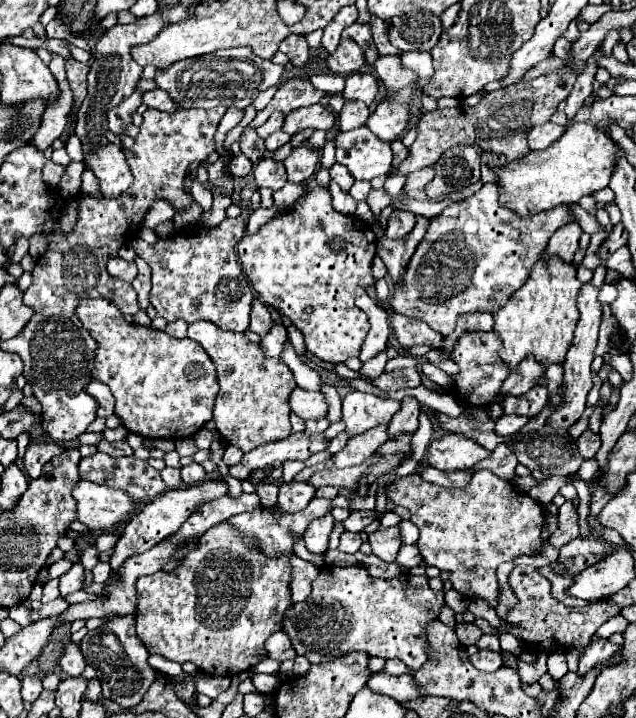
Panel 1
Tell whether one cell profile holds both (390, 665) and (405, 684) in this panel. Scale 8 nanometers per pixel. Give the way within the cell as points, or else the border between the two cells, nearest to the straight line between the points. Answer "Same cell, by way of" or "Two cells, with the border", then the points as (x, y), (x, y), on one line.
Two cells, with the border (383, 672), (391, 676), (401, 676), (401, 674), (413, 675)

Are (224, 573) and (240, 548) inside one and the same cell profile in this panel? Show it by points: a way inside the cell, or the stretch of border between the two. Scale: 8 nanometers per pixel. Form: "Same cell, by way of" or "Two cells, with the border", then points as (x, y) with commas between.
Same cell, by way of (230, 560)

